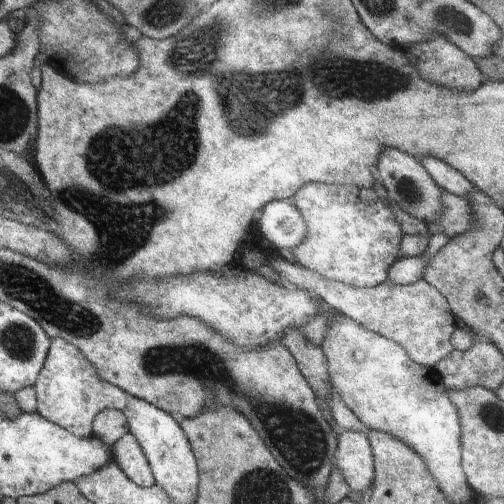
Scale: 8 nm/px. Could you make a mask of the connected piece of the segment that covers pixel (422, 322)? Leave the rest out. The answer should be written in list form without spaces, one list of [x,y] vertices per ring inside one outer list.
[[[284,253],[276,258],[266,258],[269,266],[282,279],[312,292],[323,300],[325,306],[336,309],[370,332],[398,343],[416,364],[434,370],[434,367],[454,350],[451,336],[458,327],[458,320],[451,313],[448,301],[424,278],[411,285],[395,285],[387,278],[373,287],[357,287],[328,280]]]

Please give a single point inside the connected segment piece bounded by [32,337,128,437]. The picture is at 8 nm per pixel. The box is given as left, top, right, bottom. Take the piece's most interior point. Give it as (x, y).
(69, 392)

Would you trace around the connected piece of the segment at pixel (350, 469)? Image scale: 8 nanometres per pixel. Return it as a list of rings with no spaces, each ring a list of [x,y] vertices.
[[[365,430],[343,431],[338,436],[335,464],[350,485],[352,492],[370,492],[375,481],[375,460]]]

